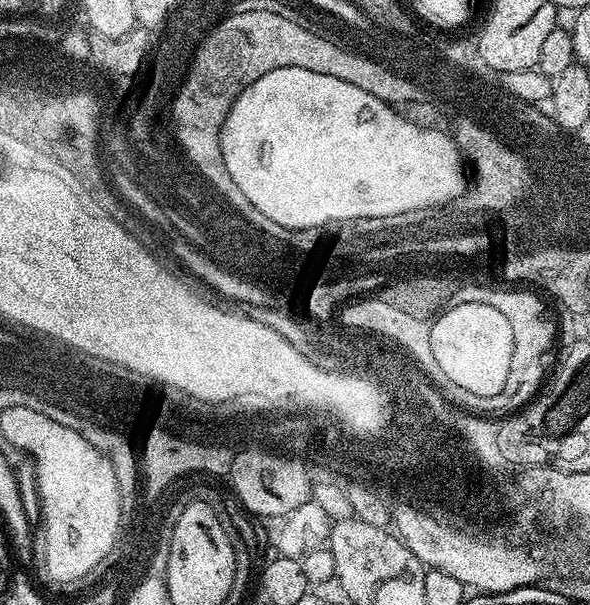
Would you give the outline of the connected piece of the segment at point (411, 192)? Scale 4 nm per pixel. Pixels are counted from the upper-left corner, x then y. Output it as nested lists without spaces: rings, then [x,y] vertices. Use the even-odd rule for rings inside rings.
[[[292,66],[280,67],[276,71],[268,71],[260,75],[234,101],[226,122],[222,124],[222,158],[226,164],[228,175],[234,176],[234,182],[242,185],[242,190],[250,193],[250,201],[258,205],[258,209],[266,209],[266,214],[275,217],[276,223],[285,225],[315,225],[321,223],[322,217],[354,217],[361,215],[385,215],[398,213],[398,209],[418,209],[418,205],[434,205],[434,201],[446,201],[454,197],[458,189],[462,189],[462,173],[458,173],[458,153],[454,153],[454,145],[446,141],[446,137],[438,137],[438,133],[422,133],[422,129],[414,129],[414,125],[406,125],[398,121],[386,105],[378,105],[374,97],[366,97],[366,93],[358,93],[358,89],[350,89],[350,85],[342,85],[342,81],[334,81],[334,77],[303,72]]]

